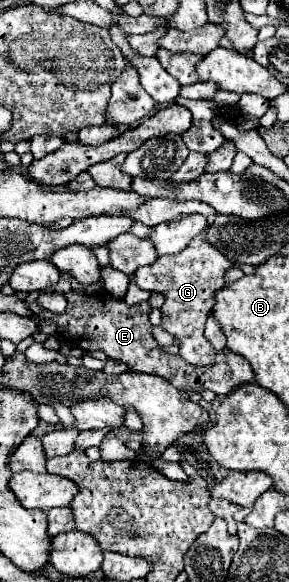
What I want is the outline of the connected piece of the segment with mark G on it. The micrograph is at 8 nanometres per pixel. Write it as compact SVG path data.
M197 235L183 251L175 255L157 257L155 263L139 267L135 273L135 283L141 289L157 291L165 295L165 305L161 307L163 313L163 329L175 335L179 343L179 355L193 365L211 365L215 357L215 349L203 337L207 315L213 307L213 291L221 289L223 275L233 263L225 259L213 245L209 245L201 235Z

